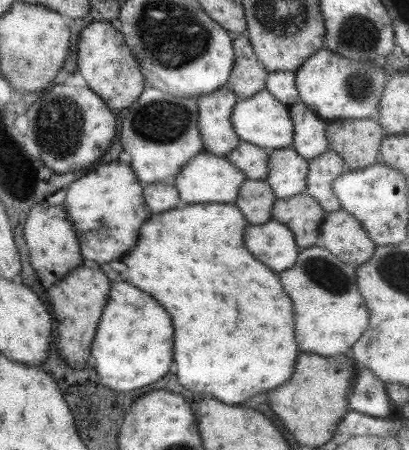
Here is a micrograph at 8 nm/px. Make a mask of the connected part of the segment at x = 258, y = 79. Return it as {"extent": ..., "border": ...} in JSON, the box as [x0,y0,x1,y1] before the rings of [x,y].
{"extent":[228,36,268,100],"border":[[[243,36],[232,39],[234,62],[228,76],[228,87],[235,93],[237,100],[253,96],[265,88],[268,73],[257,60],[249,39]]]}

